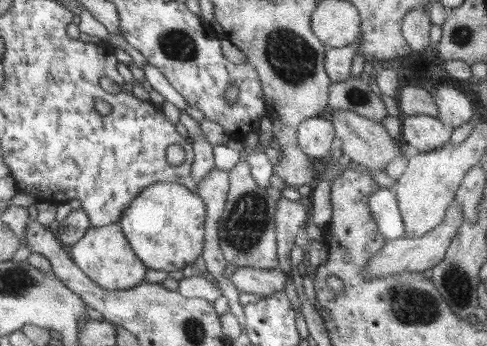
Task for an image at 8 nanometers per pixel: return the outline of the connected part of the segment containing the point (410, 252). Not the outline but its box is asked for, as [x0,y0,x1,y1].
[365,200,463,279]

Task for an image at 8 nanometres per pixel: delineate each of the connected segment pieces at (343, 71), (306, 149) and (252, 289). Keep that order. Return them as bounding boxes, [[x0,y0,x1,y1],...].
[[324,32,362,83],[297,116,334,159],[229,267,287,296]]

